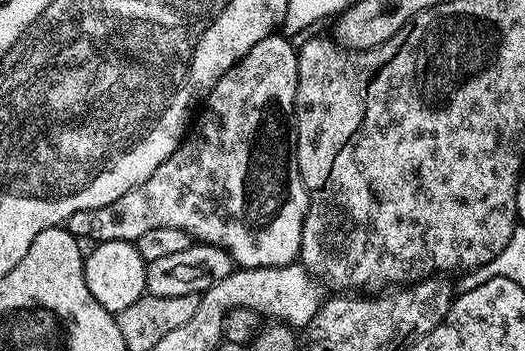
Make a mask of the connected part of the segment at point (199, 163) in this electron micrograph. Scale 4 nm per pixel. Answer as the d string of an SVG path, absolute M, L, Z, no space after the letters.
M270 35L255 43L255 47L215 83L181 146L162 165L155 167L146 181L127 191L127 195L119 195L115 203L75 211L67 222L69 234L85 243L136 243L143 231L154 227L179 227L198 242L226 249L242 269L294 264L301 255L303 219L307 215L309 196L297 162L297 49L288 36L277 36Z

